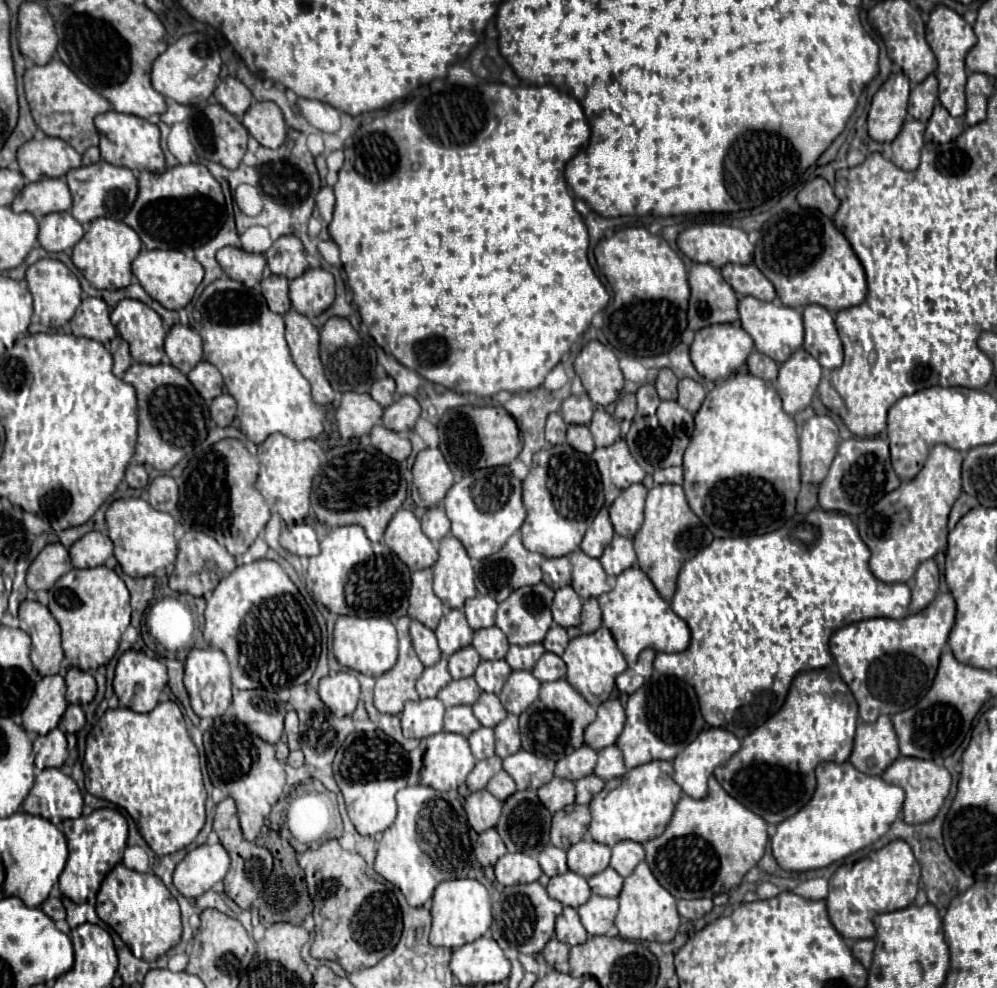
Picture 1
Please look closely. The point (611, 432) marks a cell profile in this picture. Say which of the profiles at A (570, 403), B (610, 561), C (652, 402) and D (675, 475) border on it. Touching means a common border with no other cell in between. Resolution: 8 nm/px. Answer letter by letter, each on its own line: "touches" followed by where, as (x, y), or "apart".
A: touches (592, 415)
B: apart
C: apart
D: apart

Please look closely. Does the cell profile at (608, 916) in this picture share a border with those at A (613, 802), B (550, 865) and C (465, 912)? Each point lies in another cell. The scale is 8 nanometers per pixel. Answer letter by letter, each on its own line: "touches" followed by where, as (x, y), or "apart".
A: apart
B: apart
C: apart

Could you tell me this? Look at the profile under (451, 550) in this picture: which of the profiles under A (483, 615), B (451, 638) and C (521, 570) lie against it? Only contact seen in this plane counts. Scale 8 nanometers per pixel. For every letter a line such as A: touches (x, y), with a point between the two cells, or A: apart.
A: touches (468, 599)
B: touches (454, 608)
C: touches (474, 577)

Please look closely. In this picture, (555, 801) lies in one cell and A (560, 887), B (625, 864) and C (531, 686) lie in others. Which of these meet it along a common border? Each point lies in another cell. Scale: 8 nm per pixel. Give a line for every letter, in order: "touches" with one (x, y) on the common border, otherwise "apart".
A: apart
B: apart
C: apart

